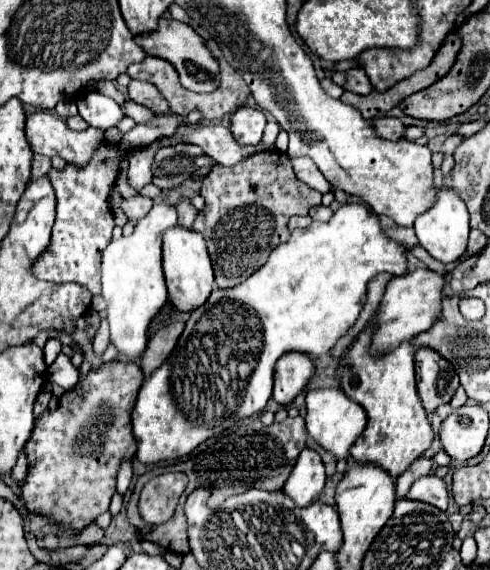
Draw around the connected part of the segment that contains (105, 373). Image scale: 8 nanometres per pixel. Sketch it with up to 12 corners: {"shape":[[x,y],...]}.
{"shape":[[105,363],[25,445],[29,513],[109,509],[143,373]]}

